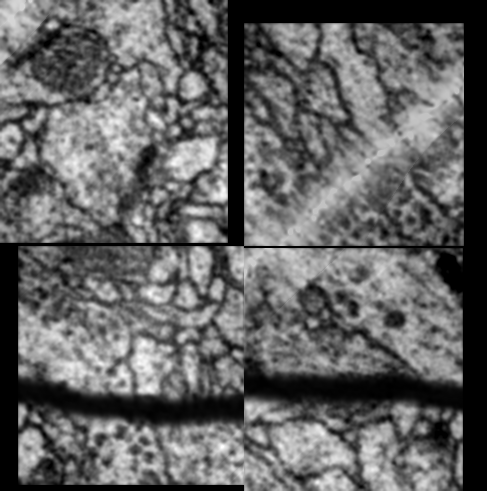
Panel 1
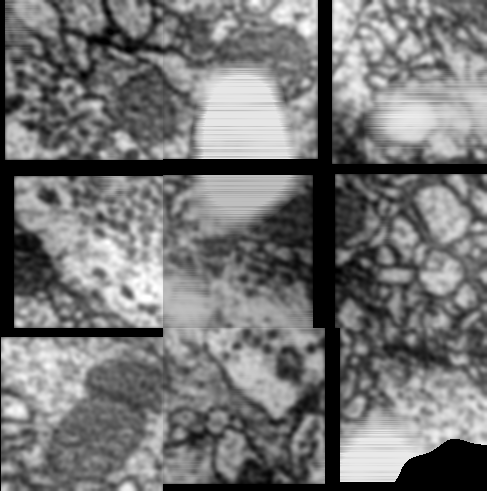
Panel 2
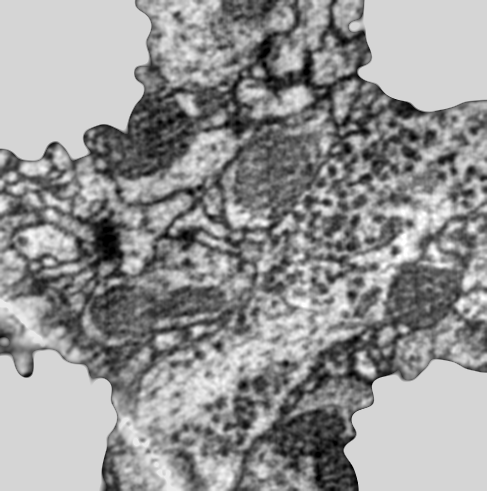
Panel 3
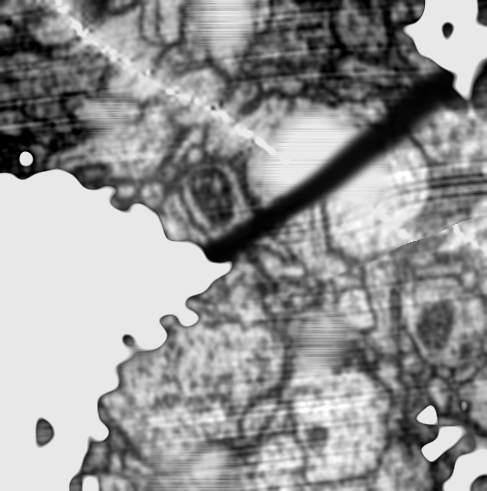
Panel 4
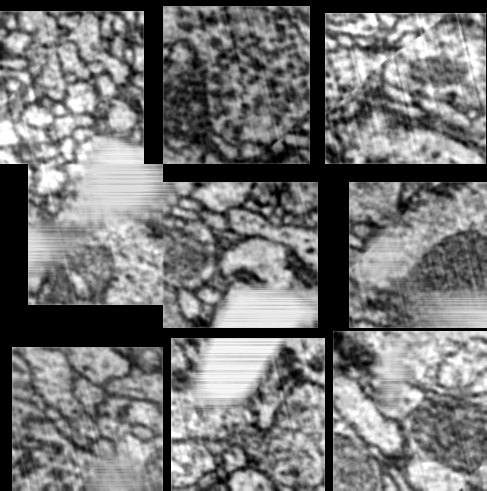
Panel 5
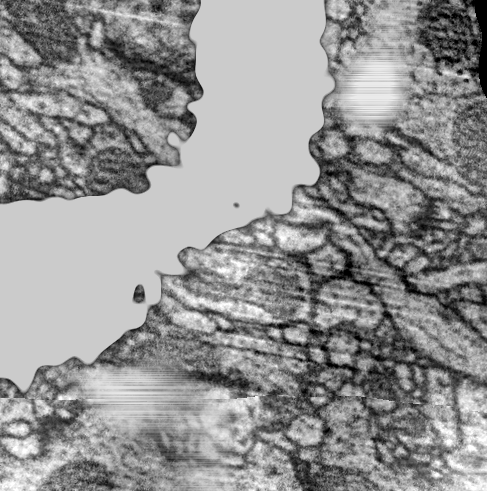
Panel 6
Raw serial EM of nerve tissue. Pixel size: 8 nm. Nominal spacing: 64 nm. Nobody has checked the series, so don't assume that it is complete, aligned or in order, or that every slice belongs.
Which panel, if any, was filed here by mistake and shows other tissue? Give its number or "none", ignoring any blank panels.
4

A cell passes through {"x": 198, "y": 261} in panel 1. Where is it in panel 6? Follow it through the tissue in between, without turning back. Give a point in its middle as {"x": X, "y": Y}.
{"x": 341, "y": 347}

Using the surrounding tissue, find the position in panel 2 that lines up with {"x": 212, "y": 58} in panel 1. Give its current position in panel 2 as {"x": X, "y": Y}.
{"x": 433, "y": 19}

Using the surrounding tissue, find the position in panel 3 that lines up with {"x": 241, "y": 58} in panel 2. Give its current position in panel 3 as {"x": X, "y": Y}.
{"x": 166, "y": 133}

